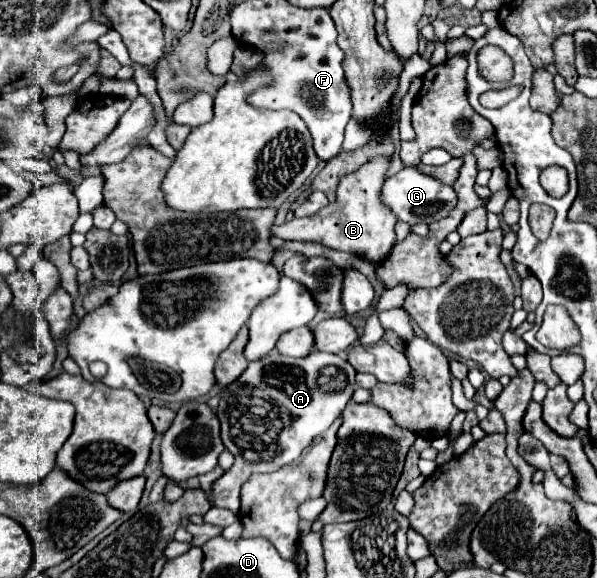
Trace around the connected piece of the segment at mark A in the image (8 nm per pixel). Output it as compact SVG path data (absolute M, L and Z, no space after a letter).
M270 351L264 359L252 361L248 369L220 393L220 405L216 413L222 425L222 441L226 449L236 457L236 461L232 469L212 485L214 505L238 513L242 483L248 479L248 475L272 473L298 459L300 453L312 443L312 439L326 431L342 413L356 389L354 377L356 371L346 359L322 351L312 351L312 355L306 357L284 357L278 351Z

